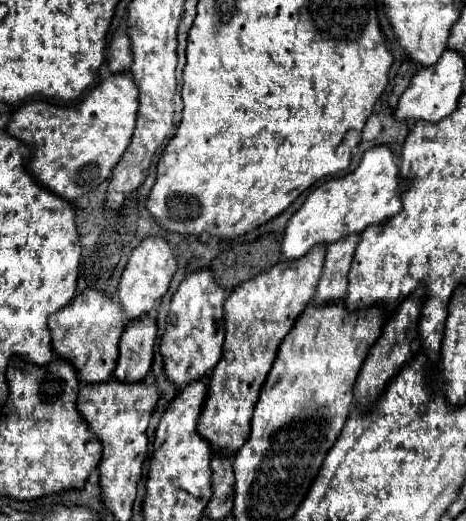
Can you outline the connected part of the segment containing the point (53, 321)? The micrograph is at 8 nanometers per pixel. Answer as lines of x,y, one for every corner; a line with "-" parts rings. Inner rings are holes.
87,289
79,293
77,297
73,297
71,303
67,303
63,309
59,309
49,317
53,349
57,351
59,357
73,361
81,381
87,383
107,381
113,375
119,357
119,339
123,329
125,319
121,303
105,295
103,291
97,293
97,289

